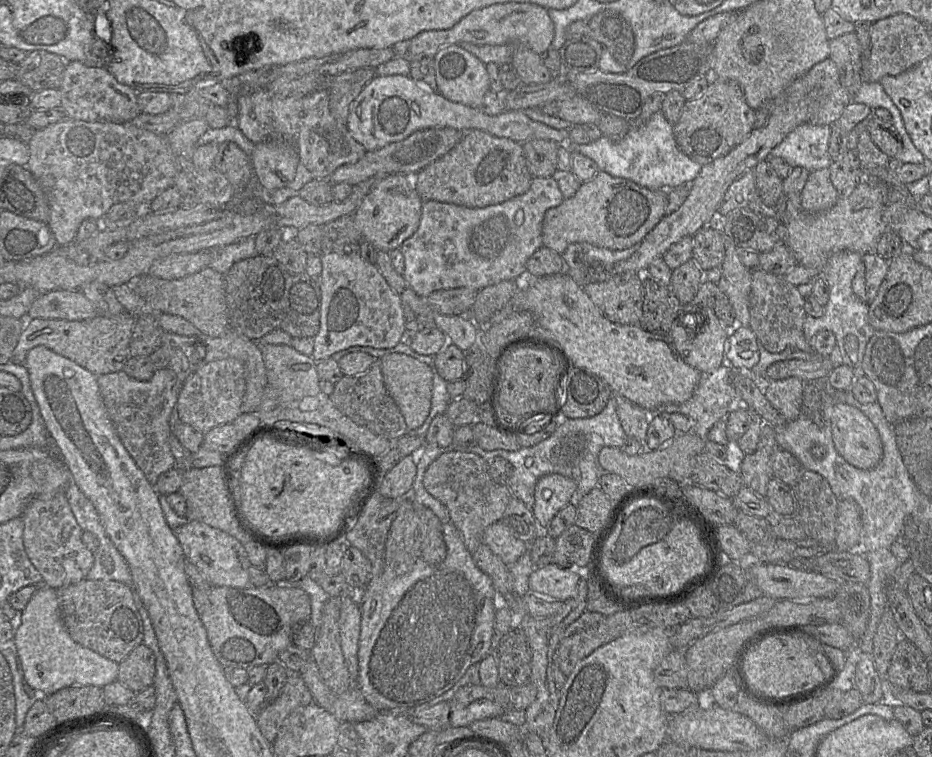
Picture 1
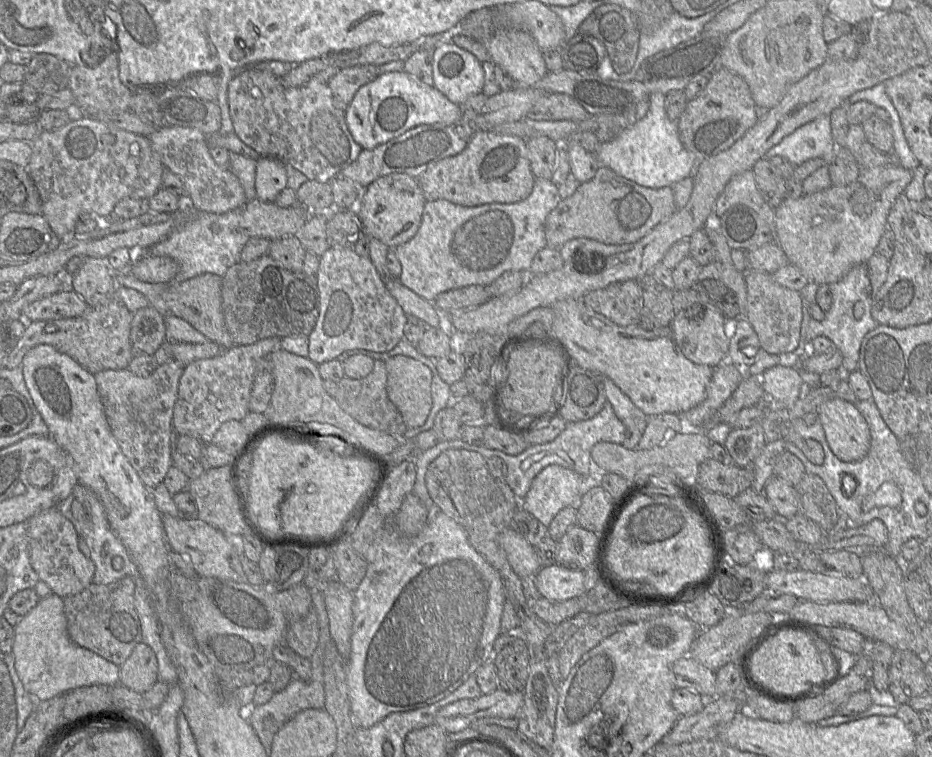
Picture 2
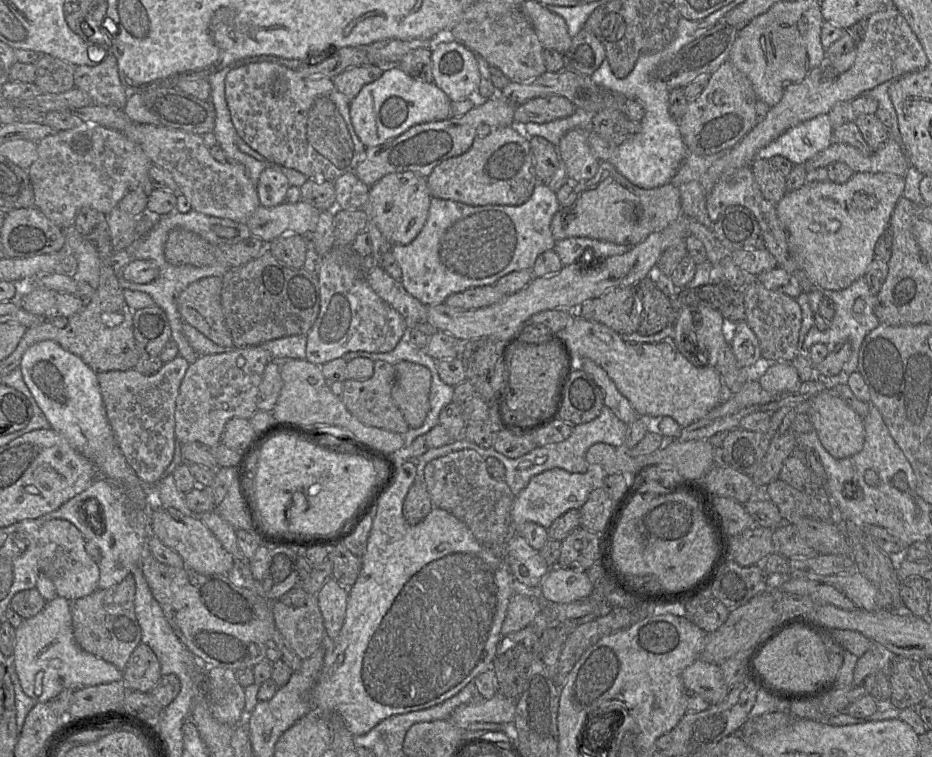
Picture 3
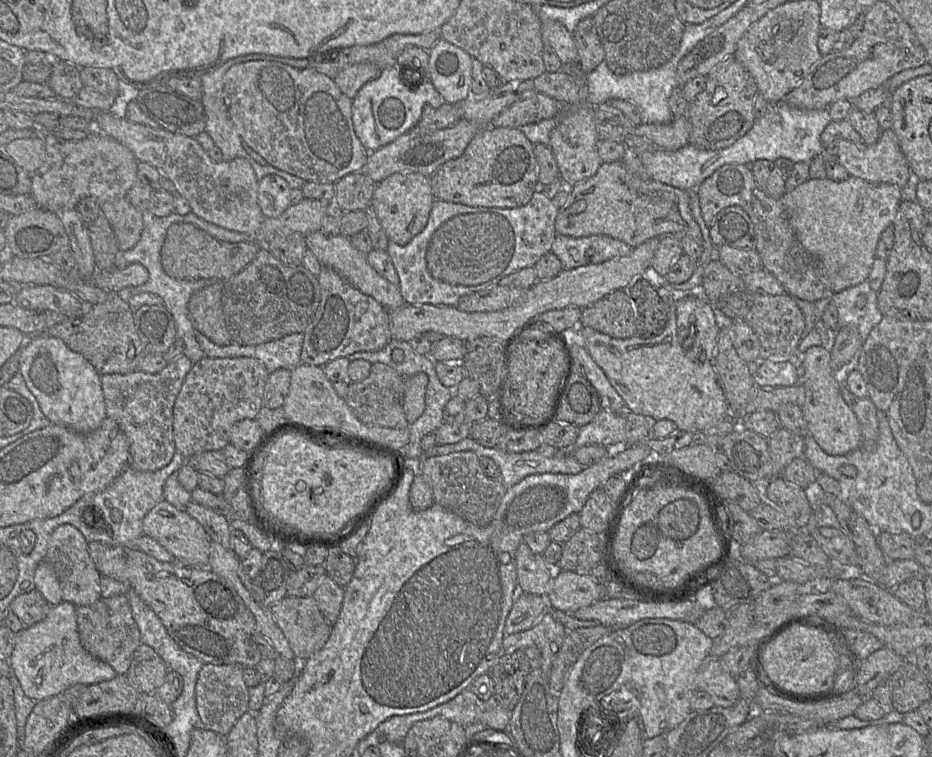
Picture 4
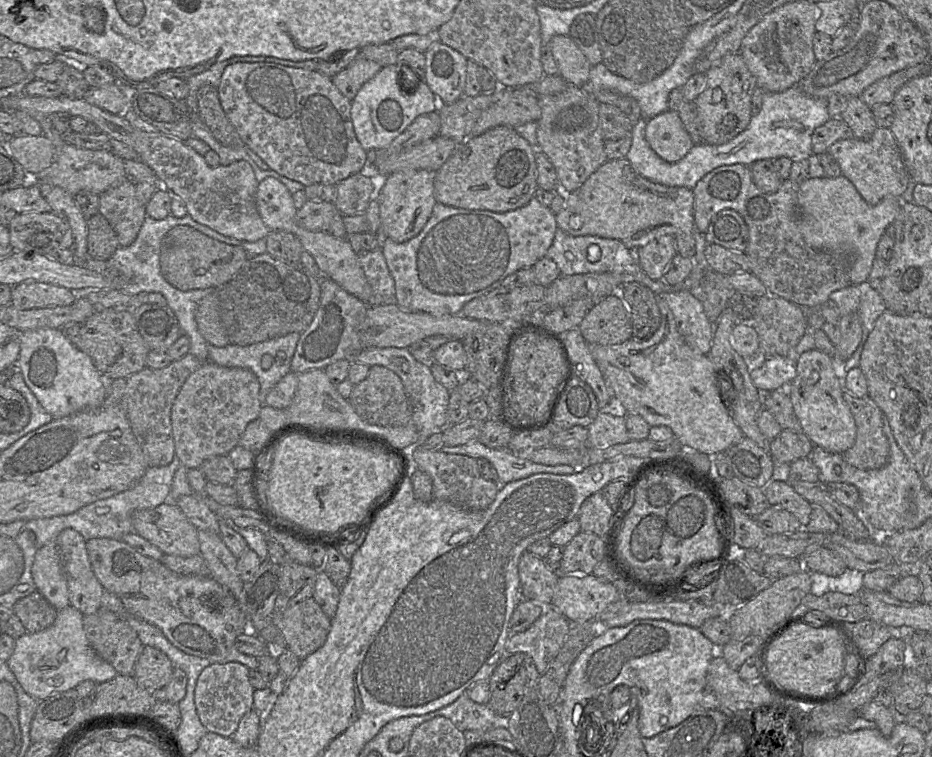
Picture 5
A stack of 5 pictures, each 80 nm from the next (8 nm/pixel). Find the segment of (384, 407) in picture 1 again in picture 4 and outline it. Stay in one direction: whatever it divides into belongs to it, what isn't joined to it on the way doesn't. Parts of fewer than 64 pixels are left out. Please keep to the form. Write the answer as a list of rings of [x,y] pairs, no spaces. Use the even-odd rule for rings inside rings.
[[[373,363],[367,378],[350,382],[344,399],[354,415],[366,425],[392,429],[403,429],[409,426],[403,409],[404,379],[386,364]]]

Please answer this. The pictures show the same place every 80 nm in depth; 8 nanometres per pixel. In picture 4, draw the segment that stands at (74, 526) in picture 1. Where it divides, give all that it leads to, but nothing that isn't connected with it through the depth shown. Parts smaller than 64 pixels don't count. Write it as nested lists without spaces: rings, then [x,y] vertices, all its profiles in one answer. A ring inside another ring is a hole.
[[[70,524],[58,526],[52,533],[44,560],[52,567],[59,581],[63,601],[77,606],[89,606],[101,598],[101,577],[89,552],[83,534]]]

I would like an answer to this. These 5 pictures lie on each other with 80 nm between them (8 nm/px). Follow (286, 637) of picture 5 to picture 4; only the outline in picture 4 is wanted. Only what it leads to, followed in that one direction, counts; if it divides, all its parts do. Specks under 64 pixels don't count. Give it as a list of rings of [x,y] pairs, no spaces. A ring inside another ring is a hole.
[[[285,596],[270,610],[299,663],[321,650],[329,639],[332,626],[312,596]]]

